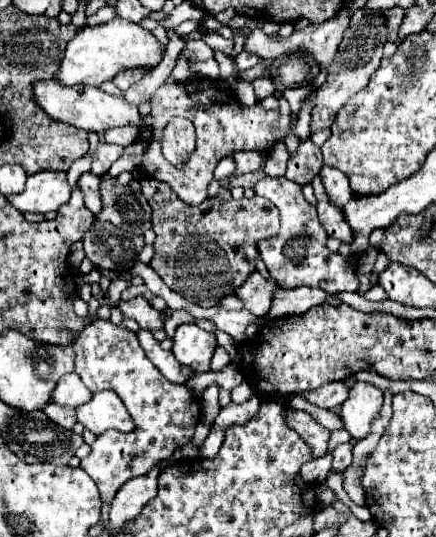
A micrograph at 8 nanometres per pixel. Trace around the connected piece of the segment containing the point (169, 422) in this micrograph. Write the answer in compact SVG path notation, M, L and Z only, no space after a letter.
M96 319L92 321L74 341L74 353L76 353L76 373L84 381L88 389L112 389L118 393L122 403L126 405L132 421L134 431L132 433L120 433L114 429L108 429L102 435L96 435L94 443L90 445L90 455L82 459L80 467L94 479L94 483L100 489L100 497L104 503L110 503L116 495L116 491L132 477L144 475L160 461L168 459L176 449L188 445L194 435L194 427L200 421L200 399L186 389L186 385L174 385L170 383L144 355L136 335L128 331L122 325L114 325L110 319Z

